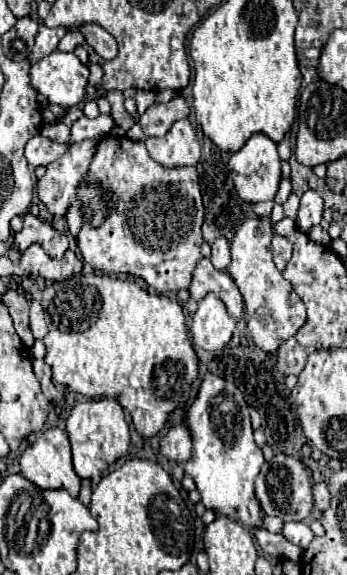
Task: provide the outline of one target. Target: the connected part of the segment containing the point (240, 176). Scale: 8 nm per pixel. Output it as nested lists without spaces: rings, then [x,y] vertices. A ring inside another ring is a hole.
[[[263,133],[253,135],[237,153],[229,157],[227,169],[231,171],[229,177],[239,193],[239,197],[247,203],[261,203],[271,201],[279,189],[281,181],[281,159],[277,155],[277,145]]]

